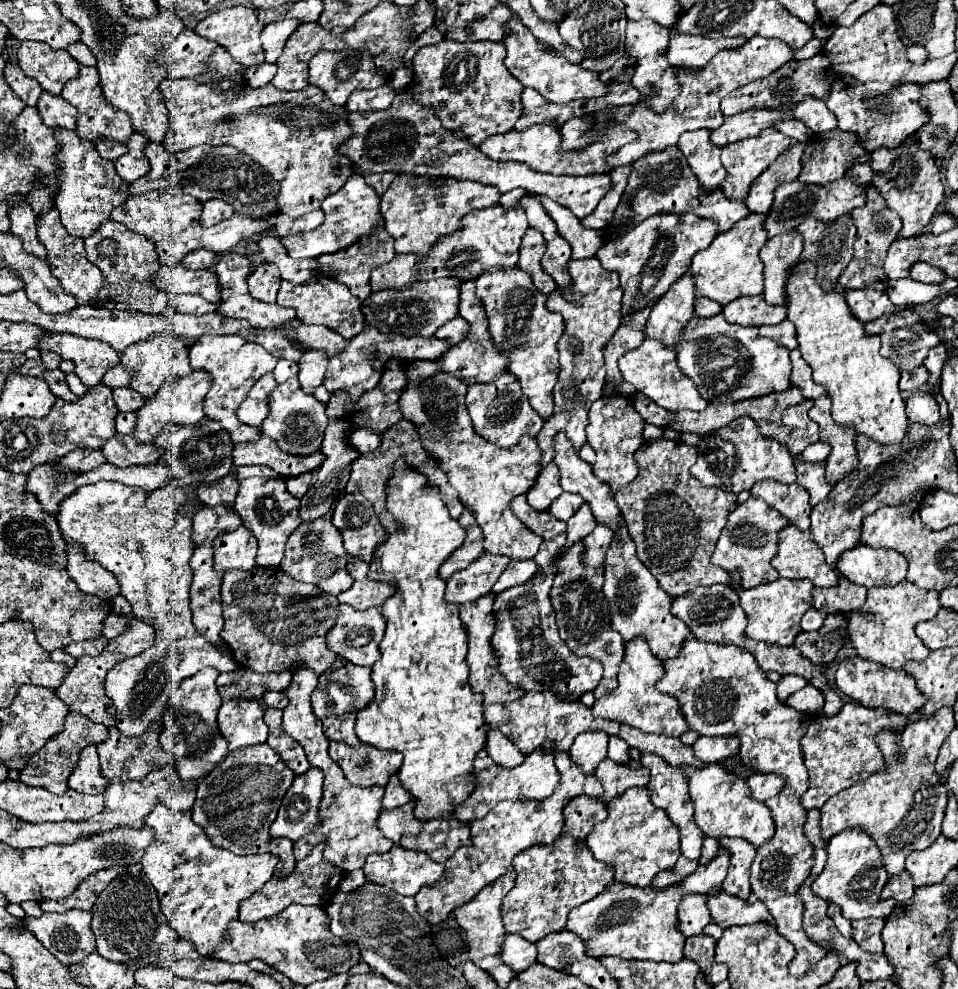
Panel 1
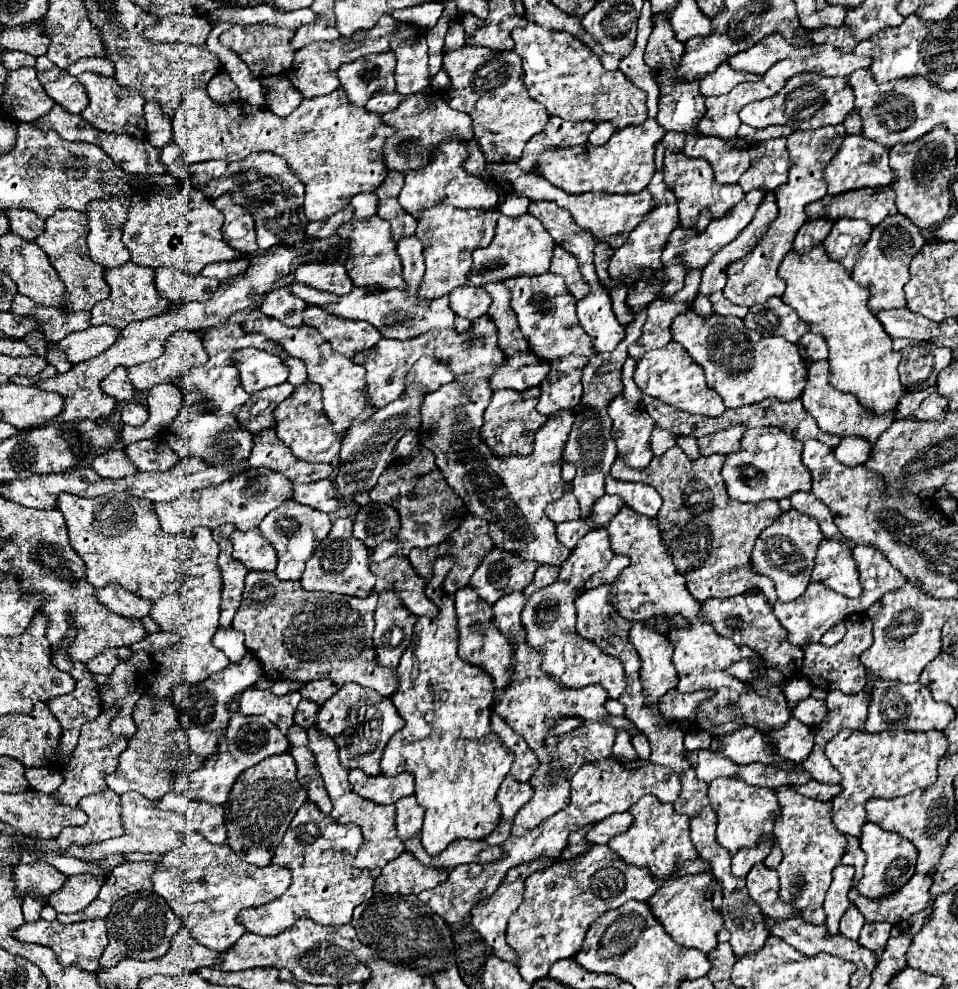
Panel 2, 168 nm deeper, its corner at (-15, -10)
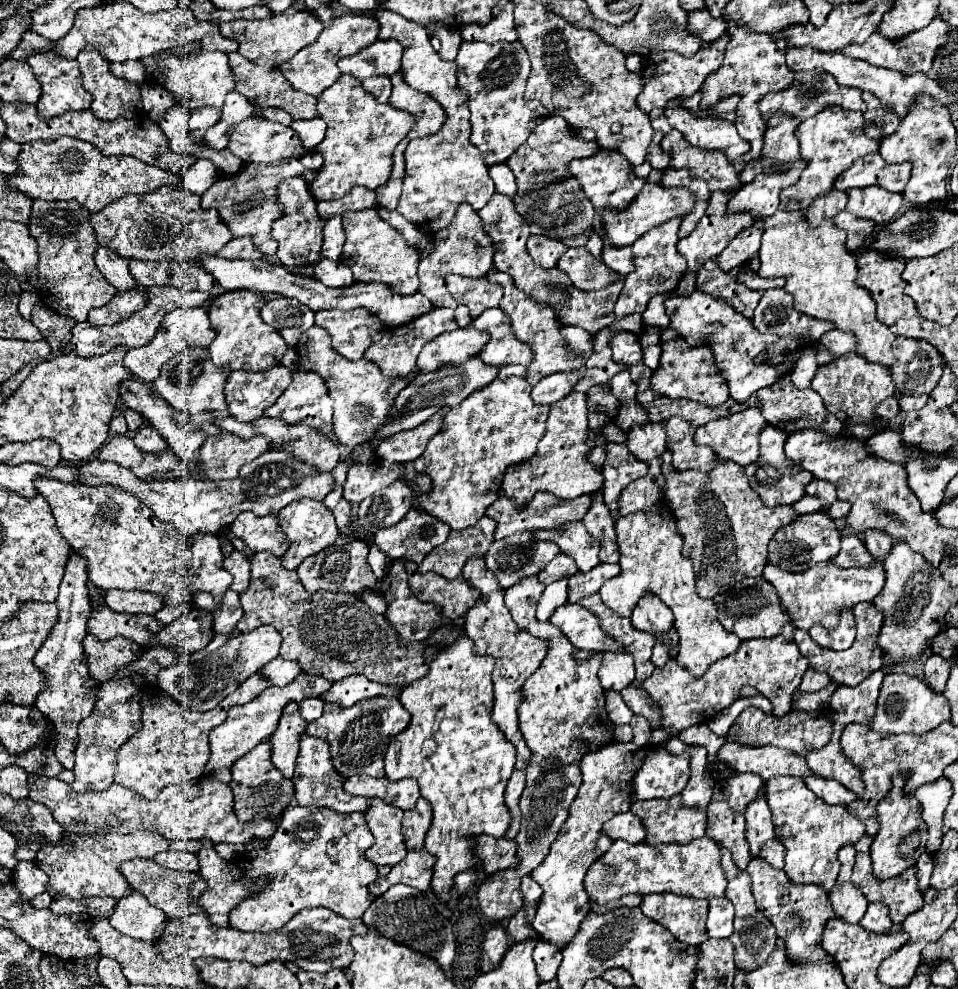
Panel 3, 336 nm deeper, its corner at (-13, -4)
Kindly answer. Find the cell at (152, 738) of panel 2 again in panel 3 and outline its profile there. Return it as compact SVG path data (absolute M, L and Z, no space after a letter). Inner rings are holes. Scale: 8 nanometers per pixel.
M254 673L248 677L234 693L230 693L226 699L218 703L212 711L200 713L190 711L184 705L176 703L172 697L162 693L162 689L152 689L142 695L140 707L142 707L142 729L136 731L116 753L118 765L114 781L138 791L140 795L148 799L156 799L158 793L170 785L170 783L182 783L190 781L202 775L204 765L210 759L210 747L208 747L208 733L216 725L220 725L226 719L226 711L232 705L244 705L250 699L258 697L264 689L270 687L270 681L262 677L260 673Z

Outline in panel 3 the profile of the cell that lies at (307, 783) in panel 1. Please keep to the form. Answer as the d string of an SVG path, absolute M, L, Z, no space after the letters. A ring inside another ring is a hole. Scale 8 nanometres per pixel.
M290 807L282 821L272 835L272 841L266 849L258 849L254 853L244 853L240 859L240 865L246 873L246 877L274 877L274 883L270 883L266 889L258 889L252 897L242 901L232 913L230 913L230 927L240 931L260 931L260 933L272 933L280 927L284 927L298 911L308 907L326 907L334 911L336 915L344 919L356 919L362 917L362 913L370 907L374 901L374 895L370 893L368 885L378 877L376 867L364 859L364 851L374 843L374 837L370 837L370 829L366 829L364 813L334 813L330 809L306 809L306 807Z

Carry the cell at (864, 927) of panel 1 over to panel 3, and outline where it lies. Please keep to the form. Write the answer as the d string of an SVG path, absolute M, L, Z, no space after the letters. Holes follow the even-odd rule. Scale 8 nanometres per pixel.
M870 903L860 925L870 933L888 933L894 923L890 921L888 909L882 903Z

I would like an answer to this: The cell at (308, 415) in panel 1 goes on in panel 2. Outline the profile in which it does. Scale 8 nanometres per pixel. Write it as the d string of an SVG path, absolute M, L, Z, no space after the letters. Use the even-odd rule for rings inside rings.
M304 381L302 385L294 387L294 393L286 397L276 409L274 409L274 419L276 419L276 435L292 449L292 453L308 463L332 463L334 457L338 457L340 451L340 439L332 431L330 419L324 415L322 409L322 391L320 385L312 381Z

